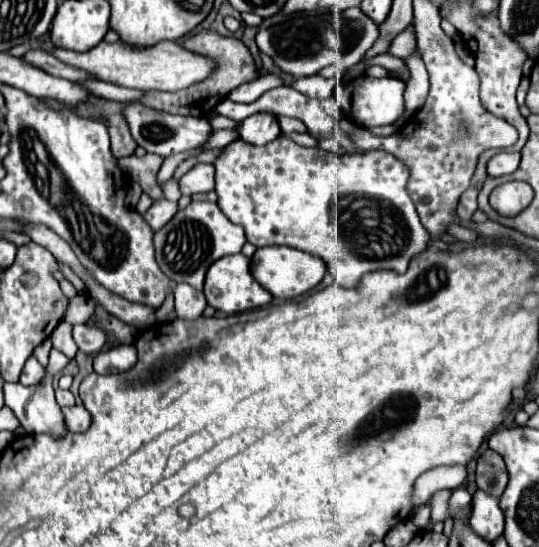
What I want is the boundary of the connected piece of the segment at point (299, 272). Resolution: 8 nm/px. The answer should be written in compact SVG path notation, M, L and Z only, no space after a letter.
M286 245L256 249L256 253L252 255L252 261L250 261L250 269L252 269L252 275L256 277L256 281L262 283L262 287L268 289L276 299L292 299L292 297L312 291L324 279L326 271L328 271L326 263L320 257L294 249L294 247L286 247Z

